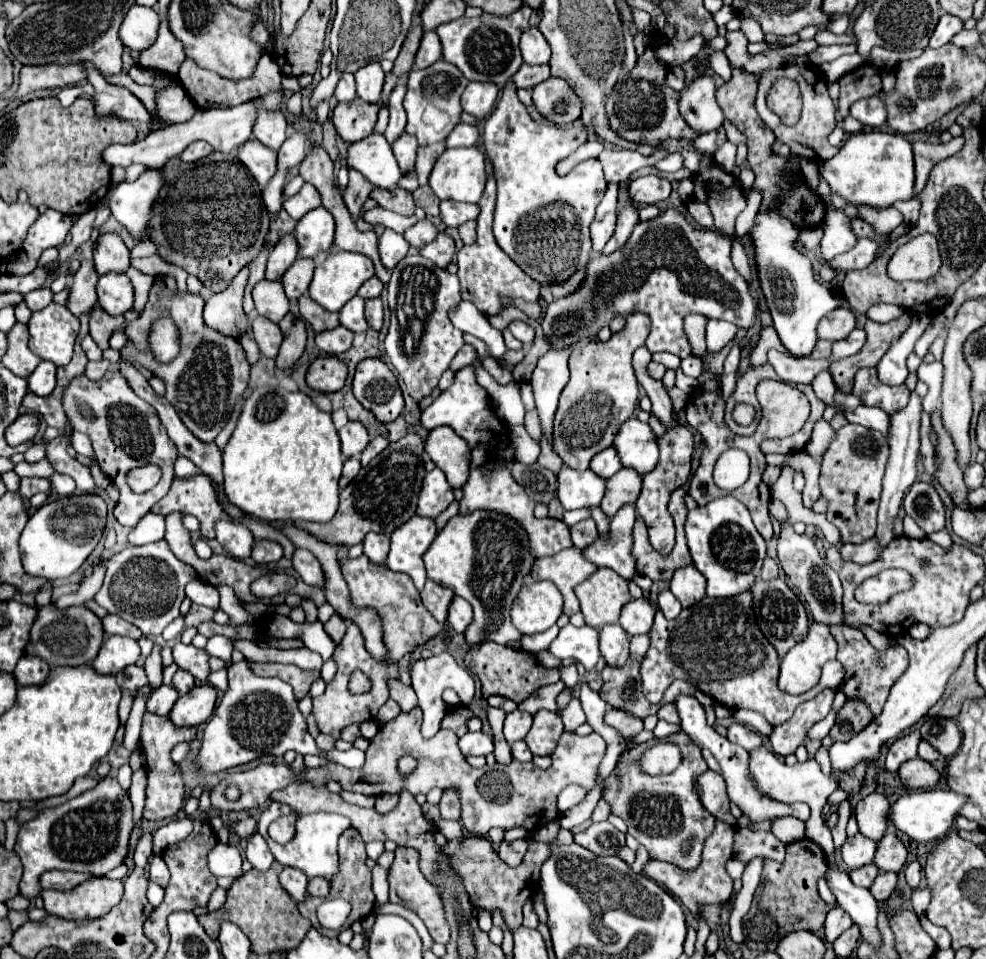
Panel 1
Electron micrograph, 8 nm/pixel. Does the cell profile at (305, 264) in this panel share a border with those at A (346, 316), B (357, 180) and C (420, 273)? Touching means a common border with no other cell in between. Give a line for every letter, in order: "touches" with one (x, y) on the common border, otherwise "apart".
A: apart
B: apart
C: apart

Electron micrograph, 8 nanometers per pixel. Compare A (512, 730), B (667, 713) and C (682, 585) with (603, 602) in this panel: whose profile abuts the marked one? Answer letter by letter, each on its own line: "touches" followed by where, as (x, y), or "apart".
A: apart
B: apart
C: apart

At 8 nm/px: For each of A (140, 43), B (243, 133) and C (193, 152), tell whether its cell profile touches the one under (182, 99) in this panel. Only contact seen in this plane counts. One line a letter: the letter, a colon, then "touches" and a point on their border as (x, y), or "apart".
A: apart
B: touches (182, 121)
C: apart

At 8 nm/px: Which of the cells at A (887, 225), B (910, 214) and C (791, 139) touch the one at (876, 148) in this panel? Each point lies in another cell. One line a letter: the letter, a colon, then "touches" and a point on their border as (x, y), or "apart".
A: touches (873, 206)
B: touches (903, 200)
C: touches (831, 158)

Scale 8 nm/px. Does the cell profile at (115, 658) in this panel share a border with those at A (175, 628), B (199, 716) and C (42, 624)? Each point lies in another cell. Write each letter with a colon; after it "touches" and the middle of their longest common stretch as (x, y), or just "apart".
A: apart
B: apart
C: touches (99, 649)

